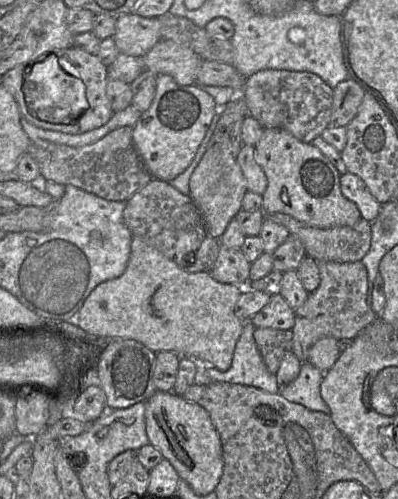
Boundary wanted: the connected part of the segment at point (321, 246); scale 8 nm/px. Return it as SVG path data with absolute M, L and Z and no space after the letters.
M284 213L266 214L265 217L283 225L290 234L297 236L302 241L307 256L316 261L339 263L361 261L371 246L371 223L362 217L352 226L336 226L326 229L307 225Z

